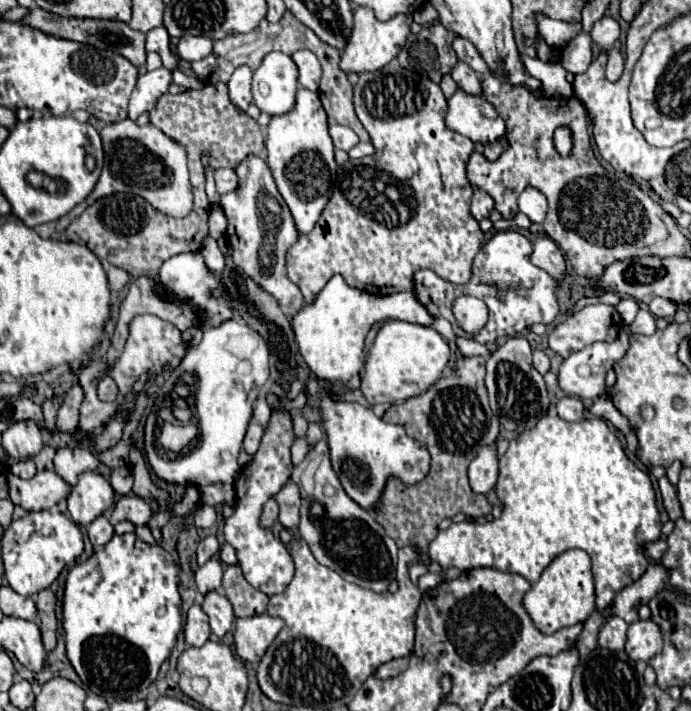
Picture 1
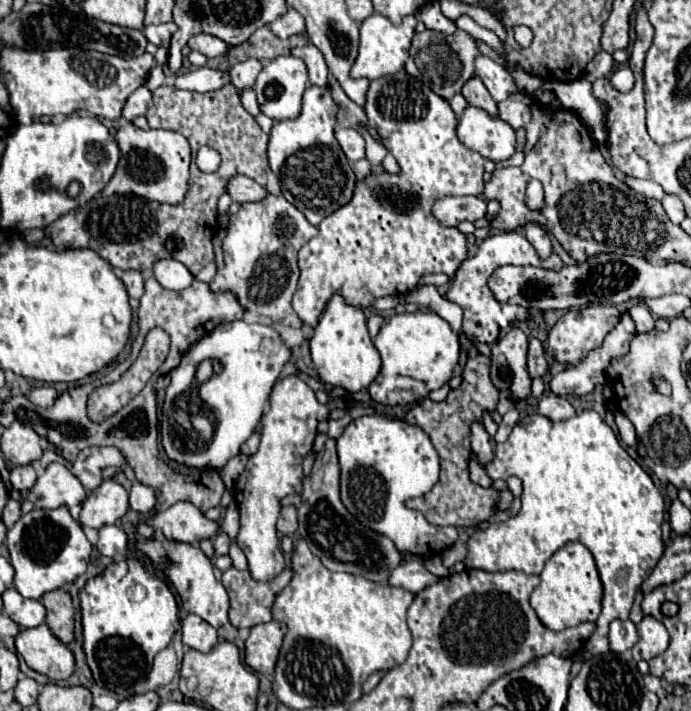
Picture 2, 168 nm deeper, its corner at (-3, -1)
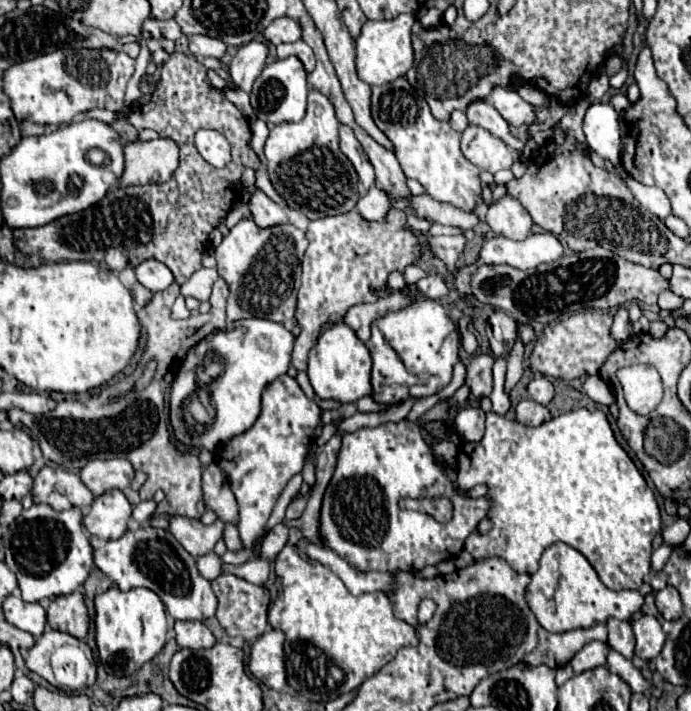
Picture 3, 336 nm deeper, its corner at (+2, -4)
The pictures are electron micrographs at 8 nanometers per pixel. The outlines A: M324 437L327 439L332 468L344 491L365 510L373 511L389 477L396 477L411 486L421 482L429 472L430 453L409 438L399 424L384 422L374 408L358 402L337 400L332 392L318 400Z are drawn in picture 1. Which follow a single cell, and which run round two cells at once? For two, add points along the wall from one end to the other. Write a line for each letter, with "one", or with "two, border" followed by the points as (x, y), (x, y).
A: one

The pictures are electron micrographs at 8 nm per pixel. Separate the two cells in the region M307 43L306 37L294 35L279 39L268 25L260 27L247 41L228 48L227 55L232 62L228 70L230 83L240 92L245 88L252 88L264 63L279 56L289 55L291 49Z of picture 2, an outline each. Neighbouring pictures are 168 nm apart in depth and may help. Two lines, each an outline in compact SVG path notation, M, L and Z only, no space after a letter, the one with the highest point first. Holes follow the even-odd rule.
M268 25L260 27L243 43L232 48L228 48L229 60L234 63L245 59L260 59L267 63L279 56L291 54L291 49L300 47L308 43L308 38L294 35L287 39L279 39L271 31Z
M255 58L232 63L232 66L228 70L230 83L240 92L245 88L252 88L263 66L264 63L260 59Z

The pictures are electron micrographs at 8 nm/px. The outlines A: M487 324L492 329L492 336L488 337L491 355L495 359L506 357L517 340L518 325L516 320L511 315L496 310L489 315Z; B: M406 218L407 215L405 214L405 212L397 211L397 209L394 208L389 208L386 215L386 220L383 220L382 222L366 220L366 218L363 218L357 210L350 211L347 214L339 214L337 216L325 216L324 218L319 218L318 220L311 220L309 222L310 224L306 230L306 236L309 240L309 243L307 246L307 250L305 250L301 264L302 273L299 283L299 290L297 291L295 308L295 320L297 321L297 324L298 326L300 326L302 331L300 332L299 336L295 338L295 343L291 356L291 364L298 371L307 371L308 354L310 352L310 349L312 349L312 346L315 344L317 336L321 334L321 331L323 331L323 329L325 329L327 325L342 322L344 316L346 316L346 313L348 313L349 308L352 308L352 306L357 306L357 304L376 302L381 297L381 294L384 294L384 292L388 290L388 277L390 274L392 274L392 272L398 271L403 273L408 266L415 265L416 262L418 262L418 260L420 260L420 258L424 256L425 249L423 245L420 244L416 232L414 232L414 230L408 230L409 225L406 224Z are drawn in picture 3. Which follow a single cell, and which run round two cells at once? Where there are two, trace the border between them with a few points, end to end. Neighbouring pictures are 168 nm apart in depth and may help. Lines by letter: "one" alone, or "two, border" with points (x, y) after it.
A: one
B: one

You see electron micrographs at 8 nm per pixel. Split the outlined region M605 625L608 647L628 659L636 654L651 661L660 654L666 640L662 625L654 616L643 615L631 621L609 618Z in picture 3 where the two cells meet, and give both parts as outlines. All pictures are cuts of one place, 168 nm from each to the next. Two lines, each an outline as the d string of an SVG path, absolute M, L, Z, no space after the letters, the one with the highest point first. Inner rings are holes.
M643 615L631 620L631 627L635 636L635 652L638 658L651 661L656 658L666 640L662 625L654 616Z
M609 618L605 625L608 634L608 647L615 652L619 652L625 658L632 659L635 655L635 636L631 627L631 621Z

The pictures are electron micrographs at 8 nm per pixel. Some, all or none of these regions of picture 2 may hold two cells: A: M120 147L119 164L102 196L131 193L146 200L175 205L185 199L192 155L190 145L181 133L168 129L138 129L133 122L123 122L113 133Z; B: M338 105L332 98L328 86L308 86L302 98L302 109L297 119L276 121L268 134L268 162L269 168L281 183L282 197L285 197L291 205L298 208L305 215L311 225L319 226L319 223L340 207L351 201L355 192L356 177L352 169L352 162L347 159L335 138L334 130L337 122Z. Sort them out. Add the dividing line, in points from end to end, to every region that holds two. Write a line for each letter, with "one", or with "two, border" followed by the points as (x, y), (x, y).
A: one
B: one

